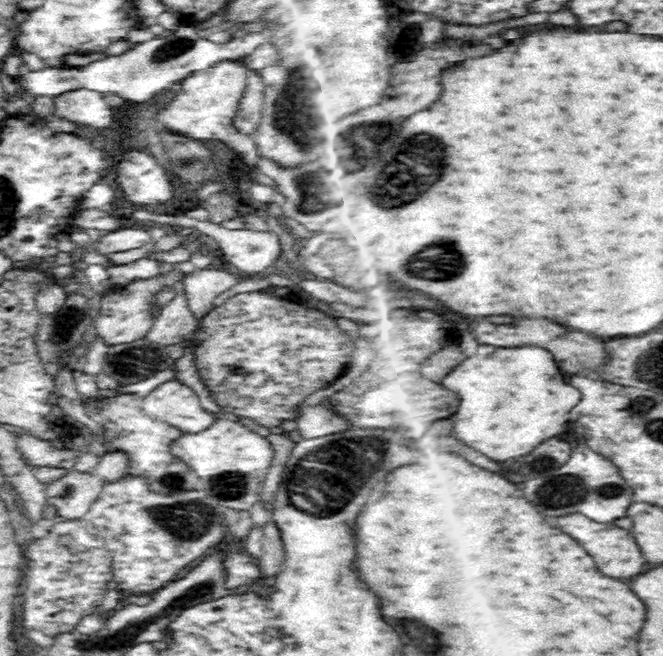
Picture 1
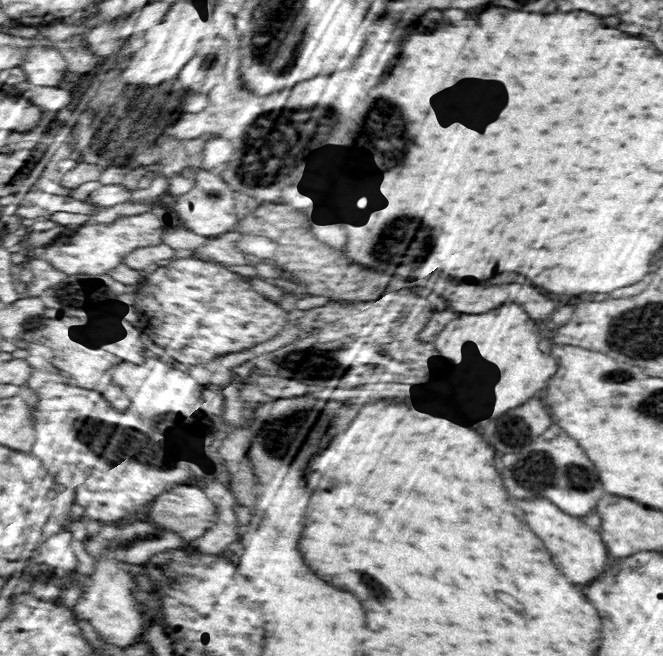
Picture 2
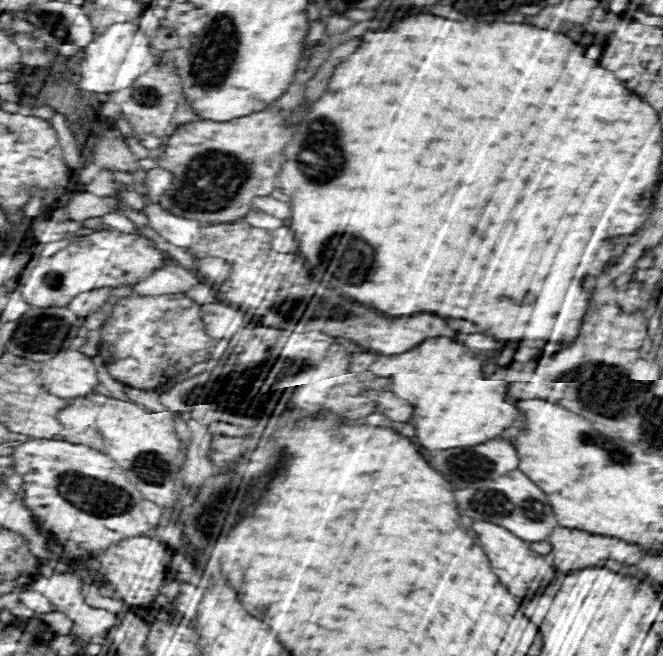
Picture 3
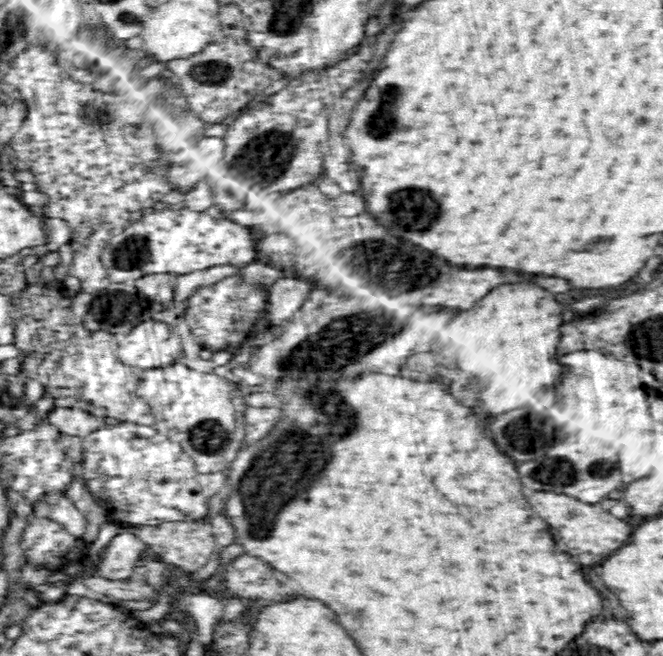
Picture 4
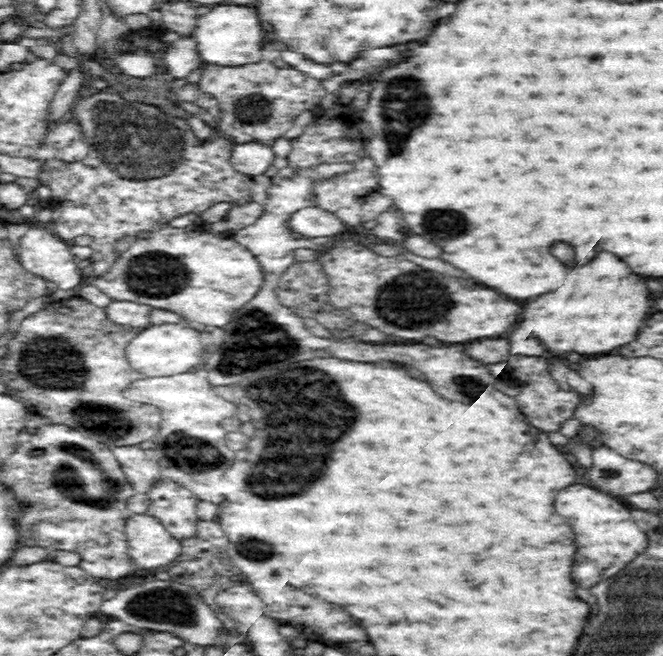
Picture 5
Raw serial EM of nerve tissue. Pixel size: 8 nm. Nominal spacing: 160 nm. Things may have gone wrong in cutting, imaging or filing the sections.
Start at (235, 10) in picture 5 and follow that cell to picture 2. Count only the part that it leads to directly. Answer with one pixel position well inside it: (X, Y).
(172, 44)

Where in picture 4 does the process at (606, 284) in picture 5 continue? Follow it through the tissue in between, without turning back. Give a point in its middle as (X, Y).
(508, 350)

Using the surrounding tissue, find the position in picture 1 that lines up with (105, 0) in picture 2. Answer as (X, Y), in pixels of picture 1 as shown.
(142, 29)

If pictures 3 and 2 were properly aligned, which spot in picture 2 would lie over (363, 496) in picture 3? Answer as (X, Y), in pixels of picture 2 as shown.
(419, 456)

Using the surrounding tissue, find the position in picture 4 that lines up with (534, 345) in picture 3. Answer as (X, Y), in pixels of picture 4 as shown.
(597, 303)

